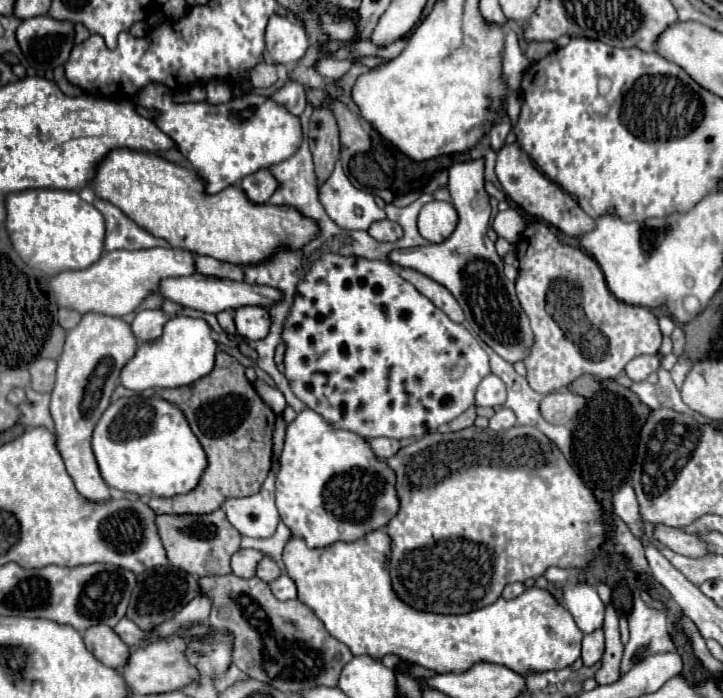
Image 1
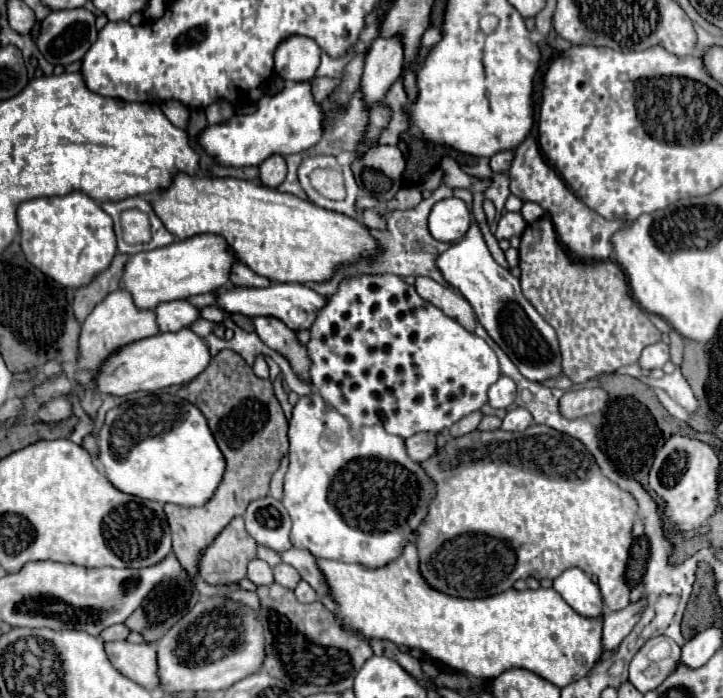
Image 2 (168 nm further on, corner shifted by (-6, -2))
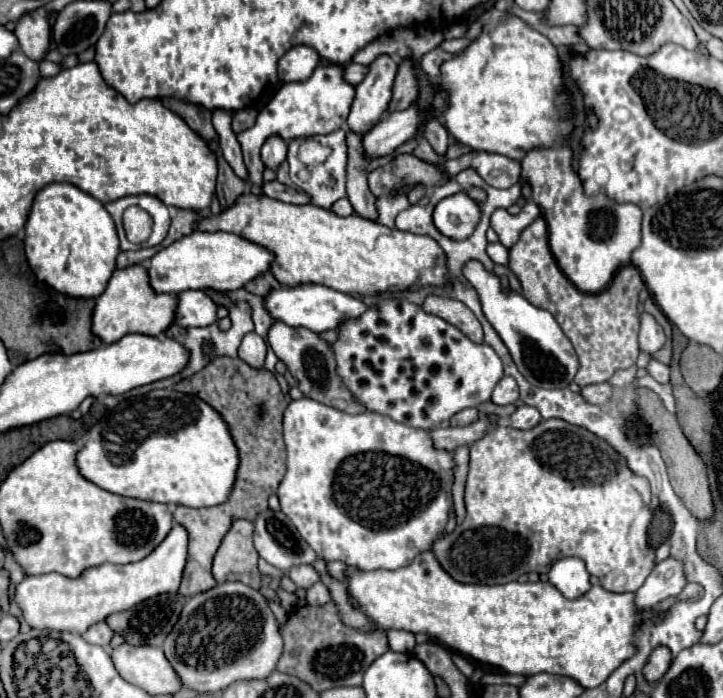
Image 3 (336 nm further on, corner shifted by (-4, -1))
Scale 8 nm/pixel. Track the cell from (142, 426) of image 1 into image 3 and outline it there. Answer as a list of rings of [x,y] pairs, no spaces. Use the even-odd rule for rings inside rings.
[[[155,389],[143,397],[121,401],[105,419],[87,433],[87,443],[77,453],[79,473],[105,491],[155,503],[185,507],[213,507],[227,501],[235,485],[239,451],[223,417],[203,399],[175,389]]]

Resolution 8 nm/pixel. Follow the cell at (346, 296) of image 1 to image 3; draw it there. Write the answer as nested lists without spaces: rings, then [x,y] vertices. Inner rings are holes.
[[[385,299],[363,313],[363,317],[347,319],[339,327],[339,339],[333,343],[333,351],[337,373],[355,399],[359,399],[369,411],[389,415],[403,425],[421,429],[431,429],[441,421],[449,421],[465,407],[477,407],[489,401],[493,387],[505,375],[499,355],[489,345],[477,345],[441,317],[425,313],[415,303],[397,299]]]

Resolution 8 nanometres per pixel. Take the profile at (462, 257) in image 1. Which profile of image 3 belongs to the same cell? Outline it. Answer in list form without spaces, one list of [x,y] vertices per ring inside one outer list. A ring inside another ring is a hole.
[[[469,261],[463,273],[469,279],[469,283],[477,289],[485,317],[489,319],[489,323],[495,327],[495,331],[507,345],[517,369],[525,375],[525,379],[531,385],[545,387],[545,389],[569,387],[569,383],[573,381],[579,369],[579,359],[569,337],[563,333],[555,317],[549,311],[531,305],[519,293],[513,293],[513,291],[503,293],[499,277],[493,273],[487,273],[479,261]]]

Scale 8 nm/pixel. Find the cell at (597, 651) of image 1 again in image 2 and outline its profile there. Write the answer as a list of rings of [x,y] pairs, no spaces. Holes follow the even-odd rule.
[[[643,600],[629,604],[623,610],[605,614],[605,618],[603,618],[603,638],[601,638],[603,650],[615,650],[621,644],[621,640],[631,632],[631,628],[639,620],[641,610],[643,610]]]

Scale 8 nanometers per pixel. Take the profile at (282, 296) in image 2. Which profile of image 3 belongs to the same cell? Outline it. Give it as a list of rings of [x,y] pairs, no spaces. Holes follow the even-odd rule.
[[[297,285],[297,287],[281,287],[279,291],[271,291],[265,299],[269,313],[291,325],[291,327],[307,327],[315,333],[323,333],[329,329],[339,329],[339,325],[347,319],[355,319],[361,317],[369,305],[365,305],[361,299],[349,295],[349,293],[341,293],[323,285]]]

